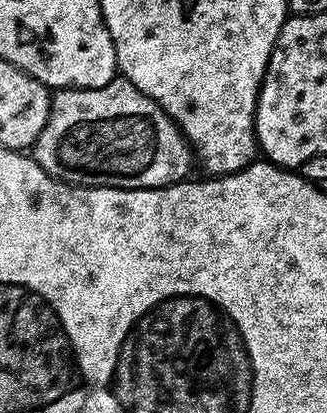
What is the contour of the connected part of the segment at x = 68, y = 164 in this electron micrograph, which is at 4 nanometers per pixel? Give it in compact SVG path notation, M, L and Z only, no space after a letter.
M115 77L103 87L81 89L58 89L50 100L50 116L32 148L32 158L45 169L53 179L61 183L72 183L76 187L115 187L125 191L168 187L183 182L195 162L190 142L182 130L171 123L170 116L152 101L132 81Z

